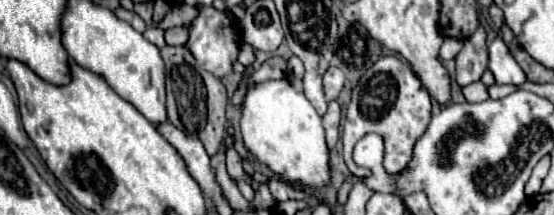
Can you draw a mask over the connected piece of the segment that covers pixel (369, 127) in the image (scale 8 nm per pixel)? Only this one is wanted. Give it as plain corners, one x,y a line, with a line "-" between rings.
394,55
380,57
358,81
358,85
352,89
352,99
346,113
346,123
342,129
342,141
344,141
344,161
348,169
356,177
370,177
370,171
364,167
358,167
352,161
352,149
358,139
362,139
366,133
378,133
386,143
386,155
384,155
384,169
388,173
400,173
406,163
410,161
412,147
416,139
424,133
430,121
430,95
424,89
420,77
410,69
410,65

